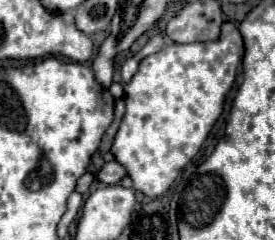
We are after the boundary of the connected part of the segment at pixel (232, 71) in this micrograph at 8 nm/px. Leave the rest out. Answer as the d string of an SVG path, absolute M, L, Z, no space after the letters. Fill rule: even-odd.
M225 22L221 28L221 38L217 42L201 44L169 44L161 52L147 56L139 64L135 78L125 84L125 116L115 134L111 152L119 164L125 166L133 180L133 188L145 196L161 196L177 178L177 172L199 152L211 126L223 112L223 100L231 90L237 74L237 66L243 56L243 40L239 30Z

